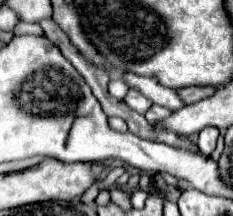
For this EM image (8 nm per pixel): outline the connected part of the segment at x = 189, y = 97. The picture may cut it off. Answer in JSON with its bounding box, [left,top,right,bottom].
[177,86,217,104]

